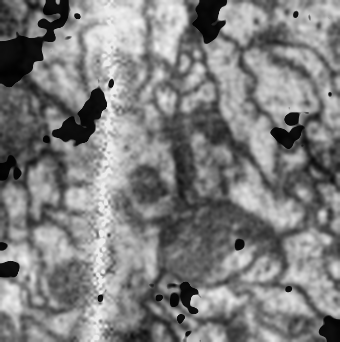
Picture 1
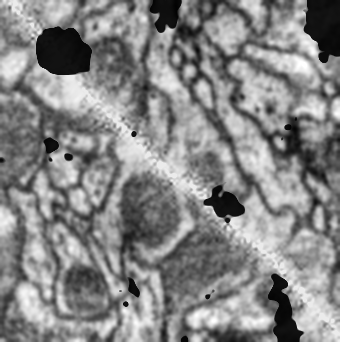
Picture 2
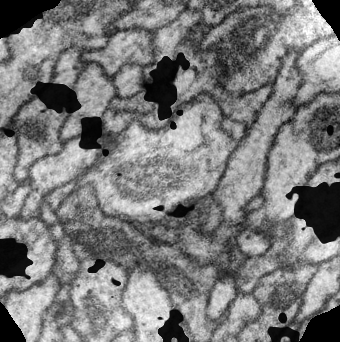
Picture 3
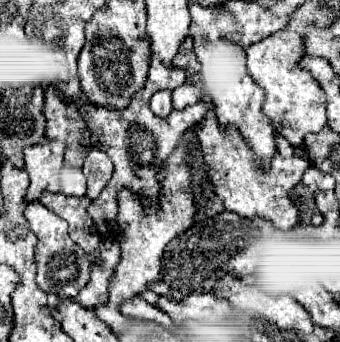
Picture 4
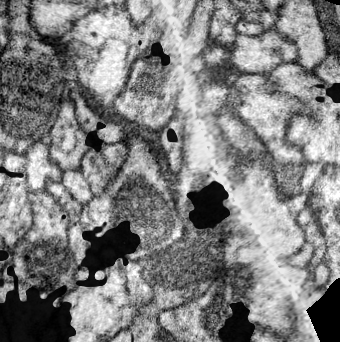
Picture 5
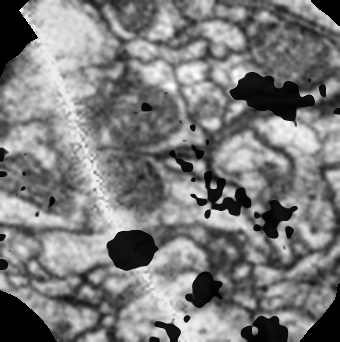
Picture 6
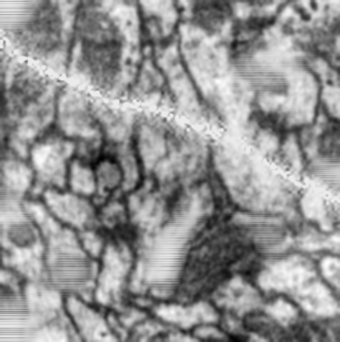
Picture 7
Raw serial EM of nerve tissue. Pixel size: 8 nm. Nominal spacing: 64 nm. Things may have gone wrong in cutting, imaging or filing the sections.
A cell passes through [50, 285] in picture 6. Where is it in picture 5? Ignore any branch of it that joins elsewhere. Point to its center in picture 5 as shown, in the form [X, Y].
[307, 220]

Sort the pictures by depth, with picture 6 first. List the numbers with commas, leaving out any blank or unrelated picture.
6, 5, 2, 1, 4, 7, 3

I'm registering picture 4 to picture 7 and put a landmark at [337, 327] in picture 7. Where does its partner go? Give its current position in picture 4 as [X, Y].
[331, 324]

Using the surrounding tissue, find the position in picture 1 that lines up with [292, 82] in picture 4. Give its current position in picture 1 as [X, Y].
[288, 72]

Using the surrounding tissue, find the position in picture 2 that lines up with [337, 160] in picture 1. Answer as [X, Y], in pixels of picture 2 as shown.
[325, 155]

